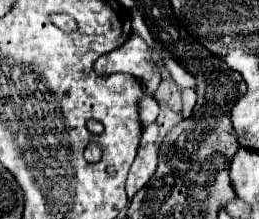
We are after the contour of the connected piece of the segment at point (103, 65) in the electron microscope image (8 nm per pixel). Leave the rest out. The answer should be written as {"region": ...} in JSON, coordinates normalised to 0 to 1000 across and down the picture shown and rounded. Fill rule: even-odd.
{"region":[[[521,155],[467,210],[467,228],[452,219],[452,228],[390,256],[367,283],[367,320],[375,320],[375,338],[483,329],[483,338],[537,347],[568,374],[583,356],[614,347],[614,311],[591,274],[575,210],[560,201],[560,183],[544,164],[521,164]]]}

